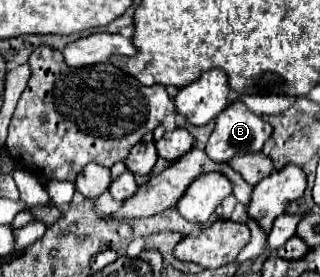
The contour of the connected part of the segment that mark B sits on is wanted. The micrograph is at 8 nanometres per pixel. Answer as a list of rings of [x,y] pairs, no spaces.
[[[234,101],[232,105],[228,105],[218,117],[216,117],[216,129],[208,139],[206,145],[206,153],[212,161],[218,163],[226,163],[230,161],[230,157],[236,155],[244,155],[244,153],[254,153],[260,151],[262,145],[268,141],[268,137],[272,135],[272,125],[268,121],[264,121],[262,117],[254,115],[242,101]]]

